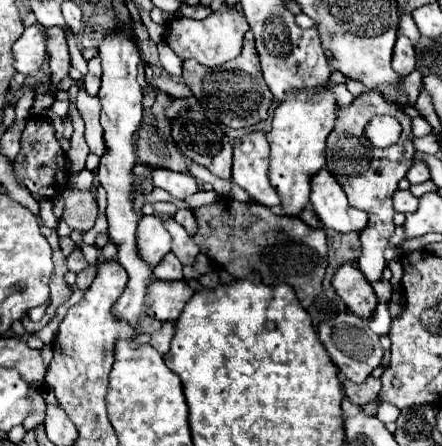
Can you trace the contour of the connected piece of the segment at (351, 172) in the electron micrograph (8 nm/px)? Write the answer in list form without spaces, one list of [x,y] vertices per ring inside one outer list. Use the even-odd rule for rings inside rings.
[[[367,91],[361,97],[357,97],[351,107],[339,109],[335,129],[327,137],[327,165],[325,165],[327,171],[343,187],[343,191],[349,199],[349,205],[369,213],[369,223],[359,233],[361,235],[361,255],[357,259],[359,269],[365,273],[365,277],[369,281],[379,281],[381,273],[385,269],[383,251],[389,245],[389,237],[395,231],[395,223],[393,223],[395,211],[393,211],[391,197],[397,191],[397,183],[405,177],[405,173],[411,167],[411,159],[415,155],[411,139],[413,139],[411,119],[407,115],[403,115],[403,111],[399,107],[387,103],[379,91]],[[375,115],[393,115],[401,123],[403,131],[395,145],[391,145],[387,149],[373,149],[371,145],[367,145],[367,139],[361,139],[365,123]]]

